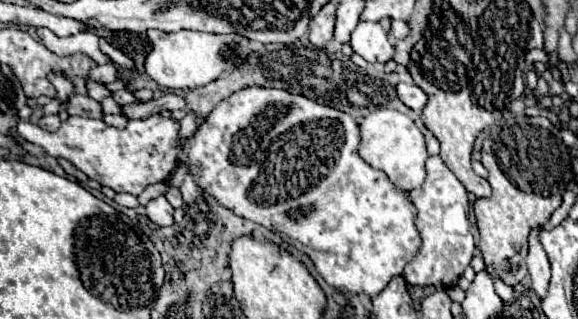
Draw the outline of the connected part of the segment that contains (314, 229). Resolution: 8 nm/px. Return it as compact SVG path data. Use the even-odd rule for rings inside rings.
M244 87L244 89L240 89L238 93L232 93L228 99L220 101L220 103L214 107L214 111L204 119L204 123L194 131L194 135L192 135L192 137L186 137L186 139L180 139L180 123L178 123L176 119L158 115L158 113L156 113L156 115L150 115L150 117L146 117L146 119L128 119L128 125L126 125L124 129L114 129L114 127L106 125L102 119L68 117L68 119L60 125L58 131L50 133L50 131L44 131L44 129L40 129L38 125L34 125L34 123L30 123L30 121L18 121L18 123L16 123L16 133L18 133L22 139L26 139L26 141L38 145L38 147L40 147L42 151L46 151L50 157L56 157L56 159L60 159L60 157L62 157L62 159L68 159L76 169L80 169L82 173L86 173L90 179L98 181L100 185L110 187L110 189L114 189L116 193L132 193L134 197L138 197L148 185L168 181L168 177L172 175L172 171L184 163L186 169L190 171L190 175L194 177L196 185L198 185L202 191L206 191L208 195L212 195L222 207L234 211L238 217L250 219L250 221L254 221L254 223L258 223L258 225L262 225L262 227L266 227L266 229L272 229L274 233L278 233L278 235L282 237L282 241L286 241L288 245L292 245L292 247L296 247L298 251L306 253L306 255L312 259L312 263L314 263L318 275L322 275L322 279L324 279L328 285L332 285L334 289L338 289L338 291L342 291L342 293L350 293L350 295L360 295L360 293L364 293L364 295L368 295L368 297L376 297L376 295L390 283L392 277L402 275L404 265L406 265L410 259L414 259L414 255L418 253L418 249L420 249L420 245L422 245L422 239L420 239L418 229L416 229L416 225L414 225L414 219L416 219L416 207L414 207L414 203L408 199L408 193L402 191L402 189L398 189L398 187L388 179L386 173L382 173L382 171L370 167L370 165L358 155L358 145L360 145L360 141L362 141L358 123L356 123L348 113L344 113L344 111L340 111L340 109L334 109L334 107L330 107L330 105L320 105L320 103L316 103L316 101L304 97L304 95L294 95L294 93L286 91L286 89L272 89L272 87ZM290 139L292 139L292 173L290 173L290 153L288 153L288 147L290 147L288 143L290 143Z

